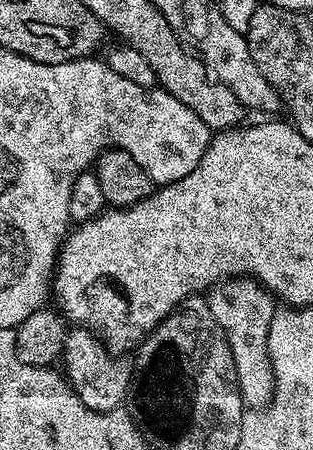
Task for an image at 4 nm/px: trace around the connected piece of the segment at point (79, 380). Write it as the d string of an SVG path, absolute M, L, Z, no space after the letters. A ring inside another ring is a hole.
M73 327L65 334L65 349L60 360L65 361L63 376L70 387L79 395L79 399L91 411L111 411L122 408L131 393L131 369L128 364L120 361L97 334L84 327Z

